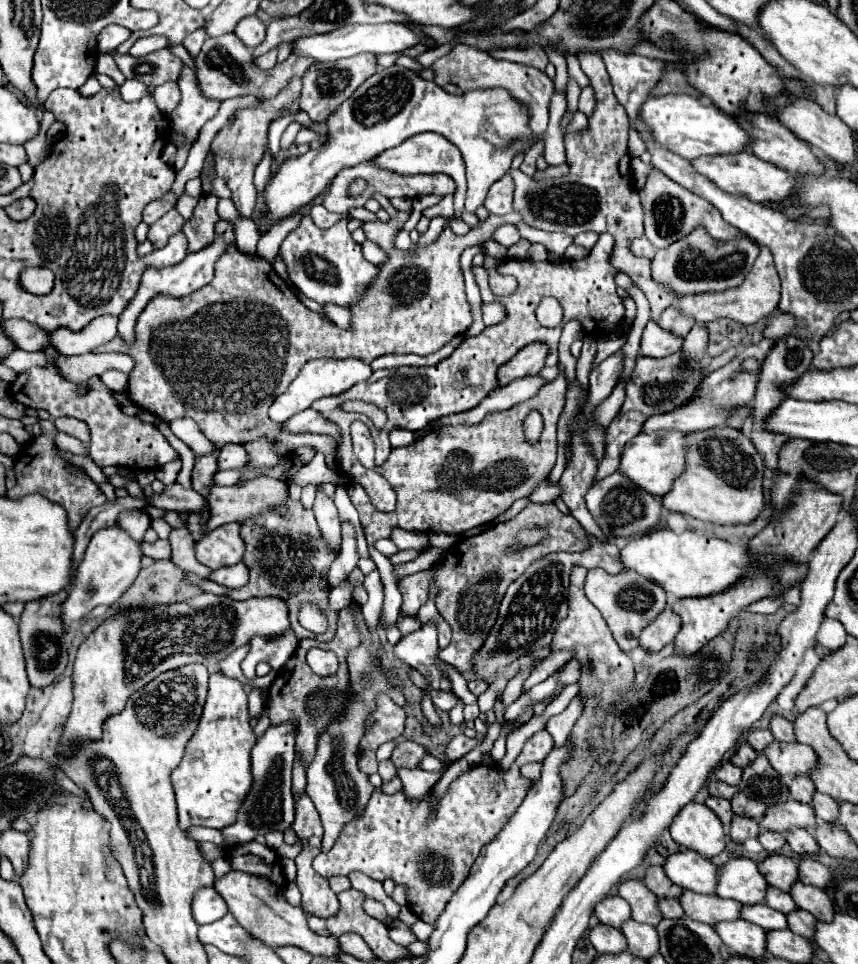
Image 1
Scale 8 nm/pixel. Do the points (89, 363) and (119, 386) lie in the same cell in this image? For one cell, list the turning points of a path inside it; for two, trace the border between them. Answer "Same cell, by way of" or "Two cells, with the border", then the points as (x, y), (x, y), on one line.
Two cells, with the border (100, 375), (102, 375), (105, 371), (108, 371), (109, 369), (116, 369), (117, 371), (129, 375)

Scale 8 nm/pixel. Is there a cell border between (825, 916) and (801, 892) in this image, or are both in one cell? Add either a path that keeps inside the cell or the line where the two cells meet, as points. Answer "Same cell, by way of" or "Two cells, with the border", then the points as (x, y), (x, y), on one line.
Same cell, by way of (813, 904)

